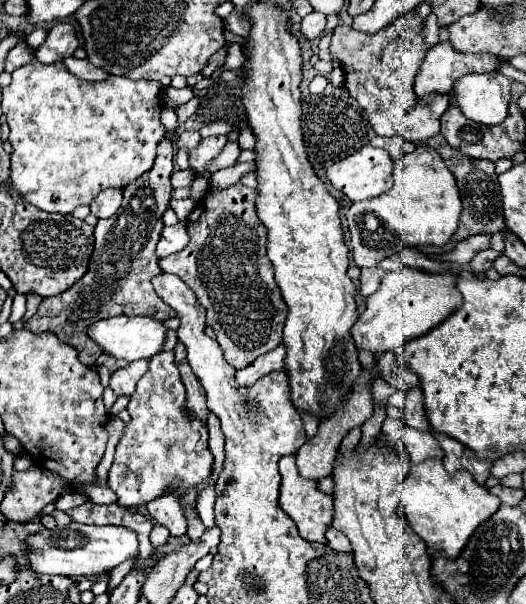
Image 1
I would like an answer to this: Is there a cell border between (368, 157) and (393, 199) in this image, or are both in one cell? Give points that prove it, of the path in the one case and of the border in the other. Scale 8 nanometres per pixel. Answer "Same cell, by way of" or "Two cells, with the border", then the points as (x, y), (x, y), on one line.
Two cells, with the border (353, 203), (377, 198), (391, 190), (395, 182), (393, 176), (395, 161)

